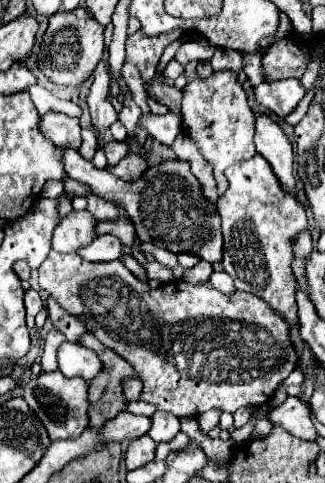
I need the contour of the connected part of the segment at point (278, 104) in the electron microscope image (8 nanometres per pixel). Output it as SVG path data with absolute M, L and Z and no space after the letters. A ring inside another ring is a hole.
M279 79L273 83L261 83L255 87L257 101L269 111L287 117L303 99L305 87L299 79Z

